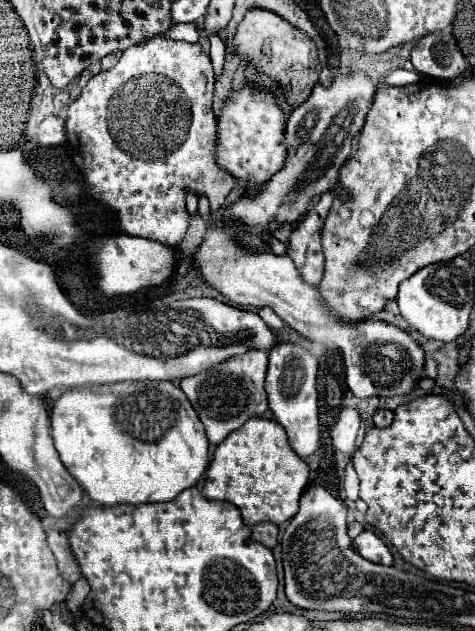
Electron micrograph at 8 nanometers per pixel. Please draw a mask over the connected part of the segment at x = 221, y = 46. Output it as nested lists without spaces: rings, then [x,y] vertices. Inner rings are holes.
[[[218,36],[209,37],[210,41],[210,58],[214,69],[215,79],[221,76],[224,64],[225,42]]]

